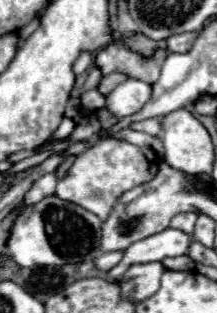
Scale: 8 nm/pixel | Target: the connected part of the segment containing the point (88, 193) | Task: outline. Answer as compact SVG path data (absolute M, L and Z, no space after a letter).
M105 138L75 158L67 176L59 180L57 184L57 196L61 200L69 200L77 206L83 206L85 210L105 220L109 212L113 210L113 204L117 204L117 198L123 192L153 180L153 176L157 174L155 160L157 160L157 154L153 148L147 148L147 146L139 148L123 140Z

